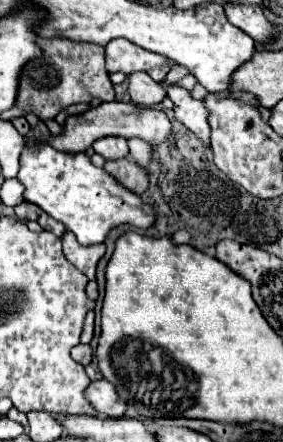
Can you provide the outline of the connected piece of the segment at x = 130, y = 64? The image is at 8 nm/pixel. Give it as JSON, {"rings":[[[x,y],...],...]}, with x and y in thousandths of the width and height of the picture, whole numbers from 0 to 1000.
{"rings":[[[392,88],[392,97],[378,97],[371,106],[378,106],[371,152],[385,165],[435,161],[442,170],[456,170],[470,161],[519,161],[534,152],[569,152],[583,143],[611,147],[611,138],[597,138],[590,129],[498,111],[449,88]]]}

